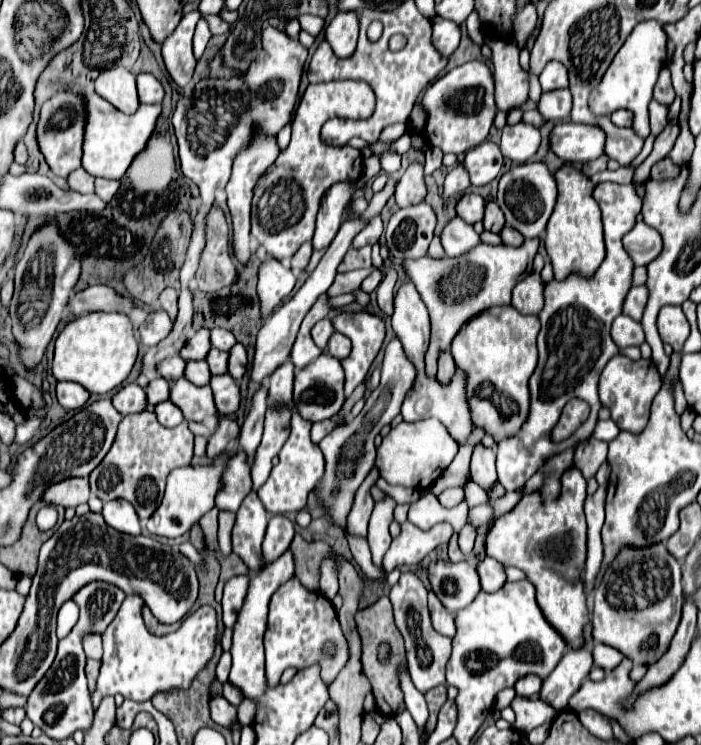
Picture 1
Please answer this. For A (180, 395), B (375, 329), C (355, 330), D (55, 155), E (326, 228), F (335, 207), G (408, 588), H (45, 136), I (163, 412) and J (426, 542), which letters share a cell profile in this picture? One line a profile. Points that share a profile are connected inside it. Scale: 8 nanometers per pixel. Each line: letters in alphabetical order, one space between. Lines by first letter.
A
B C
D H
E F
G
I
J

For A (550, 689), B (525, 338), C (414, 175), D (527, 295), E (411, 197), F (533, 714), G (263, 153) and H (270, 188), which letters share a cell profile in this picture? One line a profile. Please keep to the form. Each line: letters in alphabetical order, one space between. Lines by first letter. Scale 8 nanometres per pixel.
A
B
C E
D
F
G
H

